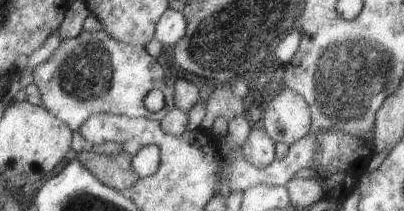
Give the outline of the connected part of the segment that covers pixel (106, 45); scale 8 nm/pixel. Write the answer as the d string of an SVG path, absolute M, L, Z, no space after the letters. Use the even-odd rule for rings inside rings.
M82 30L78 37L62 40L49 60L33 69L32 77L40 92L40 105L72 132L69 147L71 155L82 152L114 155L122 152L119 145L87 142L79 134L79 127L96 114L141 117L159 122L174 107L173 86L166 86L163 70L164 67L149 56L141 45L118 43L104 30ZM153 89L159 90L164 96L164 107L156 113L148 112L143 106L144 97Z

